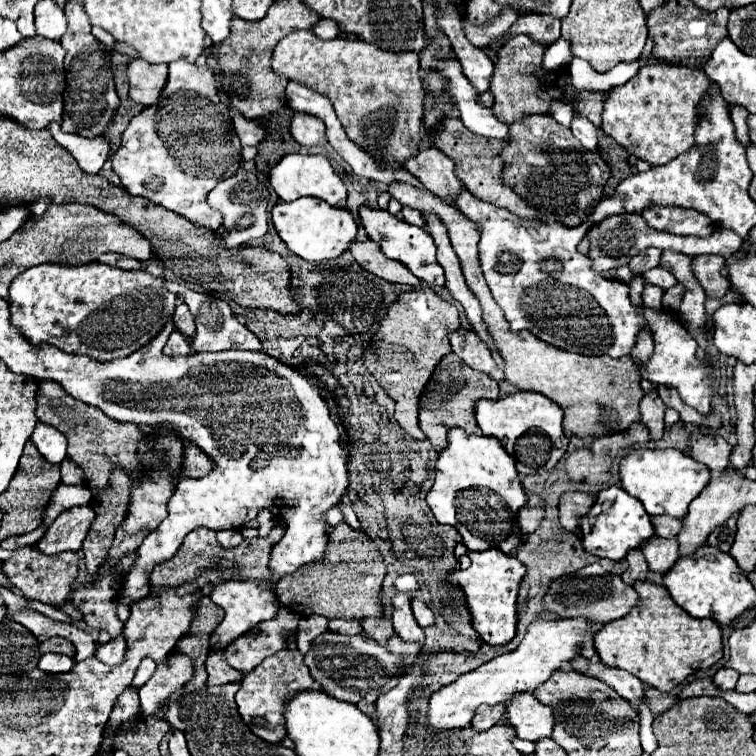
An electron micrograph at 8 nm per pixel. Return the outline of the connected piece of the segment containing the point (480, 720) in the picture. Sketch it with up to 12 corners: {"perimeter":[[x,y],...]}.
{"perimeter":[[505,703],[481,705],[473,715],[471,727],[485,731],[499,723]]}

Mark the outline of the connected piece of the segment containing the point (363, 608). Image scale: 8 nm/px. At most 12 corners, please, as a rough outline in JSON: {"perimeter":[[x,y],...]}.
{"perimeter":[[347,523],[277,583],[297,615],[381,615],[385,561]]}

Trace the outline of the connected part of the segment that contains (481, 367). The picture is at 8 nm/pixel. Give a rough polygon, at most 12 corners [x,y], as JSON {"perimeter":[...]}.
{"perimeter":[[473,329],[449,333],[453,351],[481,373],[495,369],[493,353]]}

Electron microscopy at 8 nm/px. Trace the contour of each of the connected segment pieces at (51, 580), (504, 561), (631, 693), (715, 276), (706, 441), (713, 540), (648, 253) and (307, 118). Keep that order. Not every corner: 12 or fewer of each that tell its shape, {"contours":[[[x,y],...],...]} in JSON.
{"contours":[[[23,547],[3,563],[27,599],[61,605],[77,577],[71,551]],[[497,547],[449,571],[473,629],[489,645],[515,635],[515,599],[525,567]],[[599,659],[589,673],[613,687],[629,703],[641,703],[643,683],[635,675]],[[699,255],[691,271],[707,297],[723,299],[729,281],[723,275],[725,259]],[[689,435],[691,457],[711,471],[729,467],[733,447],[721,435]],[[735,517],[715,529],[707,543],[729,551],[735,537]],[[645,249],[629,261],[633,275],[657,267],[659,249]],[[297,113],[291,135],[305,147],[323,145],[325,123],[313,115]]]}

